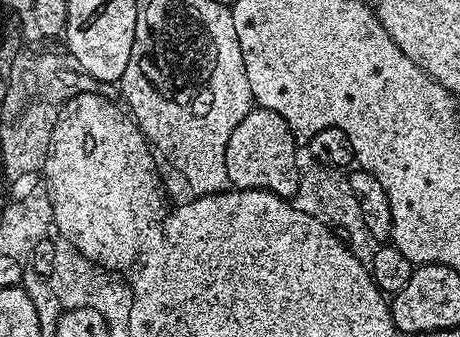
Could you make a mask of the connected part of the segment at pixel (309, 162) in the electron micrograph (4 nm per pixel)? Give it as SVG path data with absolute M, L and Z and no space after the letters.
M300 147L296 150L296 165L300 169L298 179L298 191L294 198L294 204L298 211L306 211L318 223L328 225L346 242L352 254L365 263L374 259L374 251L377 242L366 231L366 222L362 220L362 210L358 208L358 202L354 199L354 191L350 191L348 173L343 169L331 169L320 165L310 155L307 147Z

